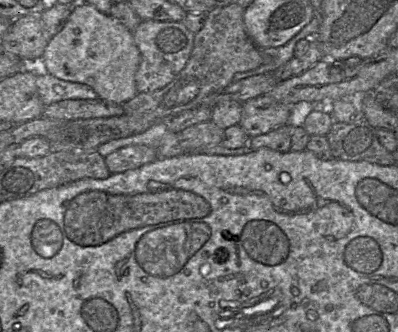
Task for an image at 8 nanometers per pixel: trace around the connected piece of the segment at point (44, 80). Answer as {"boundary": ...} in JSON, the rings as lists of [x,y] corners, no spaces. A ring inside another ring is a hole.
{"boundary":[[[38,67],[36,86],[41,102],[45,107],[65,100],[96,100],[97,93],[85,84],[58,79]]]}

